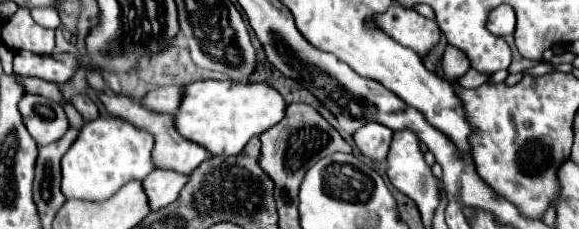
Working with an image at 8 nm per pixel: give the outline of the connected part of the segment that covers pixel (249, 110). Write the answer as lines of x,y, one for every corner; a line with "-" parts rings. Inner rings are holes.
196,81
186,85
184,99
174,115
180,135
204,145
212,155
238,155
252,137
262,135
284,119
286,101
268,83

